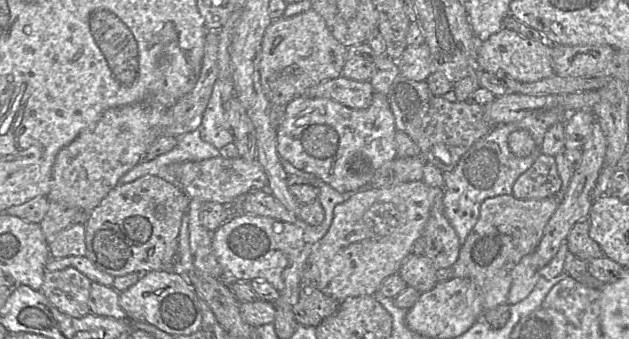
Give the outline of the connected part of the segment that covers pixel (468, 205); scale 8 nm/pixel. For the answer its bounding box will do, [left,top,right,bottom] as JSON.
[444,110,568,245]

